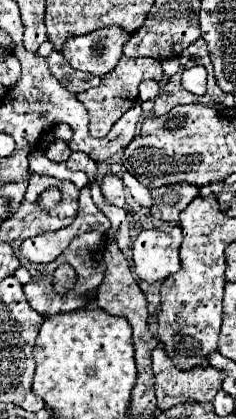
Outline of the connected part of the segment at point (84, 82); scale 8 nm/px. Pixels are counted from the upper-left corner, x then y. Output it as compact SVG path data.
M53 51L49 55L49 71L53 73L53 77L71 93L81 93L81 91L87 91L91 87L97 87L99 85L99 77L91 75L91 73L83 73L83 71L77 71L73 69L65 57L57 51Z

